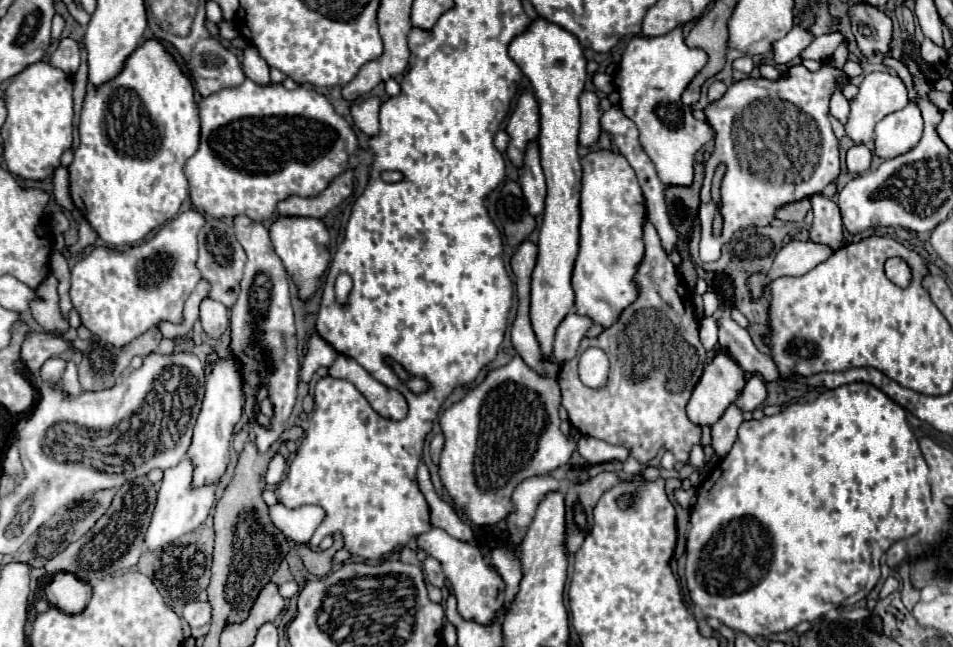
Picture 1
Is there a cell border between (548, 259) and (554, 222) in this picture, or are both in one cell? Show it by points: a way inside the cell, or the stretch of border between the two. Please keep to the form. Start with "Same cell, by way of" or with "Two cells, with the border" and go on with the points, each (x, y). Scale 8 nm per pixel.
Same cell, by way of (546, 241)

